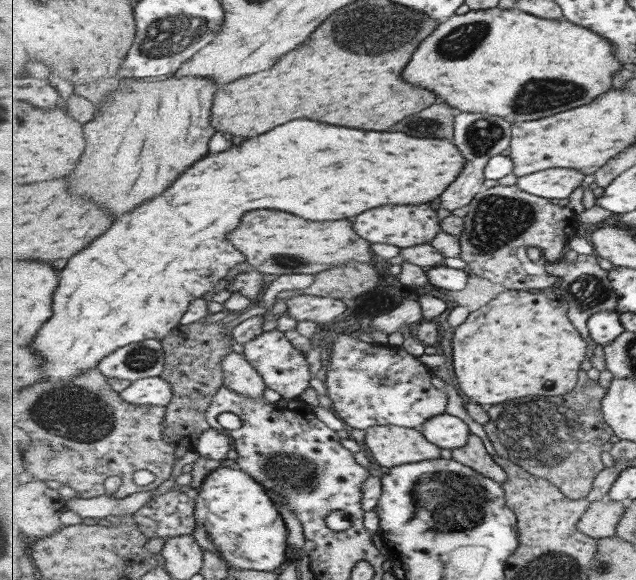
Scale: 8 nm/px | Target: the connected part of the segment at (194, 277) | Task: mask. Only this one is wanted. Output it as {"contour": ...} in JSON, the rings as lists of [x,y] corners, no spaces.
{"contour":[[[304,118],[282,124],[282,126],[270,130],[262,136],[248,138],[240,146],[232,146],[232,150],[224,150],[224,152],[218,152],[218,154],[204,156],[198,164],[194,164],[194,168],[190,168],[190,172],[184,172],[178,178],[178,184],[174,184],[174,188],[170,188],[170,192],[158,196],[156,200],[150,200],[148,206],[142,204],[142,208],[136,208],[134,212],[128,212],[126,216],[120,216],[106,234],[102,234],[98,240],[94,240],[94,244],[90,244],[90,248],[84,248],[82,252],[78,252],[78,256],[74,256],[74,260],[70,260],[70,264],[60,272],[62,284],[58,286],[53,297],[54,314],[49,322],[38,331],[37,338],[32,342],[32,347],[46,361],[46,364],[42,366],[44,367],[44,378],[40,378],[40,381],[54,381],[56,383],[62,382],[64,379],[78,378],[78,375],[86,374],[86,371],[98,368],[102,359],[116,352],[119,348],[152,338],[162,340],[170,334],[170,330],[182,326],[182,317],[189,309],[191,302],[199,300],[204,294],[214,290],[216,284],[220,280],[224,280],[230,274],[232,268],[236,268],[240,264],[248,264],[246,256],[240,250],[234,250],[234,244],[228,240],[228,234],[234,232],[242,224],[242,216],[246,212],[262,210],[262,208],[268,210],[270,208],[270,210],[292,212],[292,214],[302,216],[306,220],[344,220],[344,218],[352,218],[352,216],[358,216],[366,210],[386,206],[386,204],[430,203],[432,200],[436,200],[458,178],[458,172],[462,173],[462,169],[466,167],[465,163],[464,156],[460,153],[456,144],[450,142],[450,140],[416,138],[416,136],[410,136],[410,134],[404,134],[404,132],[372,132],[372,130],[366,132],[366,130],[358,130],[358,128],[342,128],[342,126],[324,124],[324,122],[316,122],[316,120],[304,120]]]}

